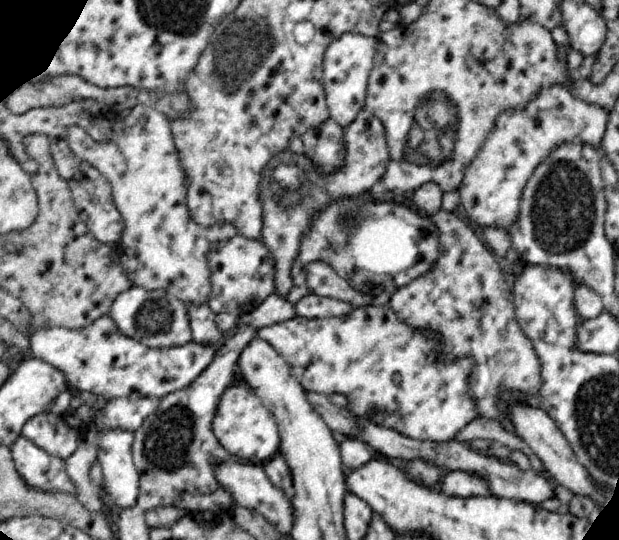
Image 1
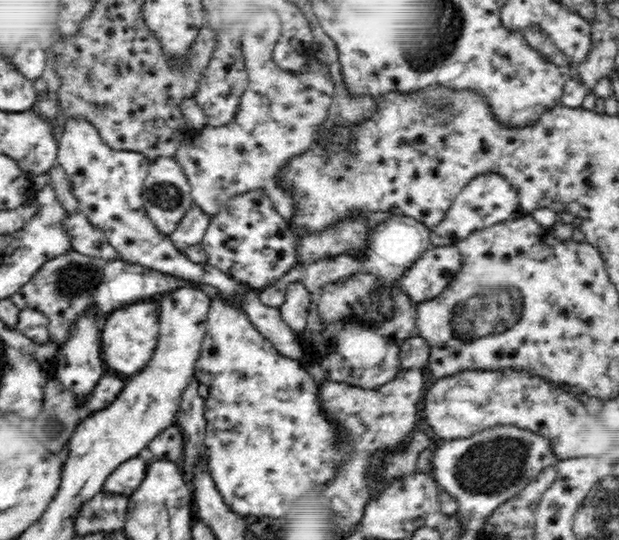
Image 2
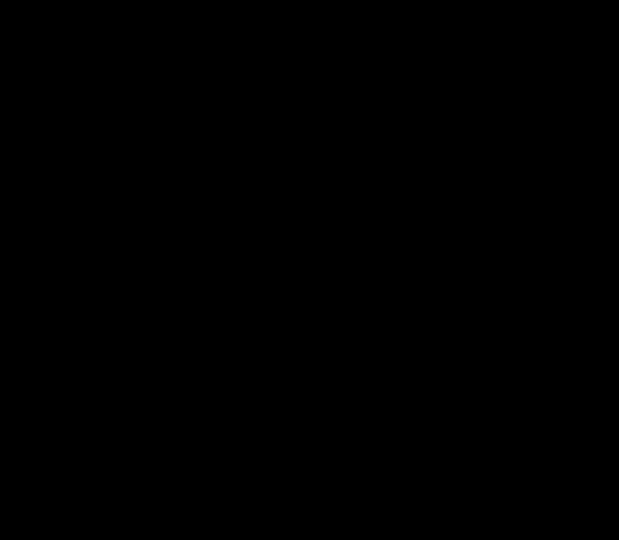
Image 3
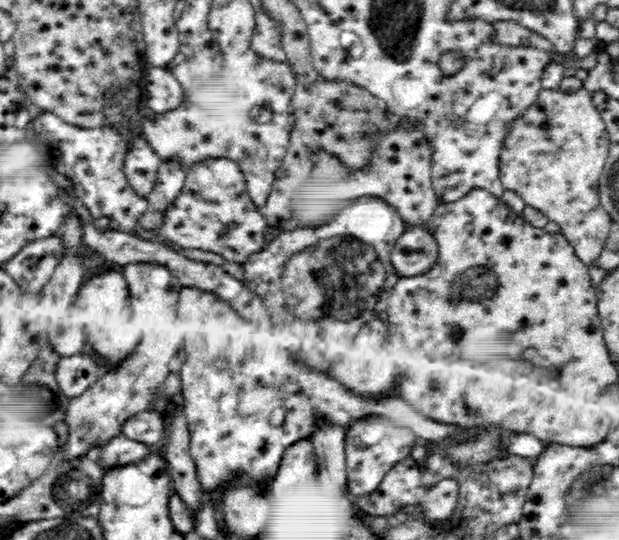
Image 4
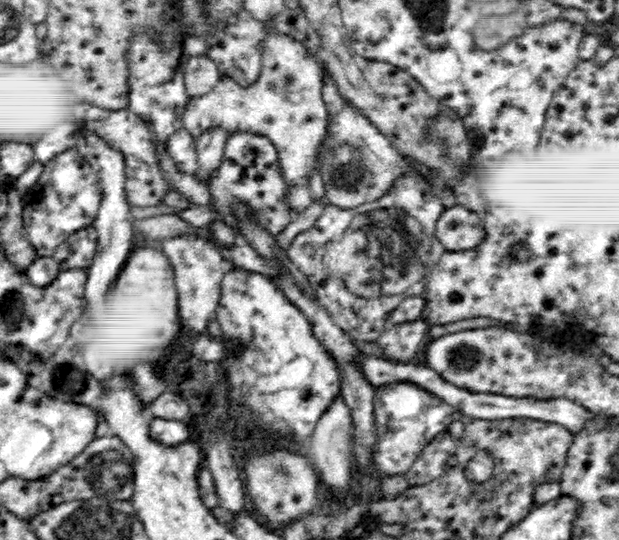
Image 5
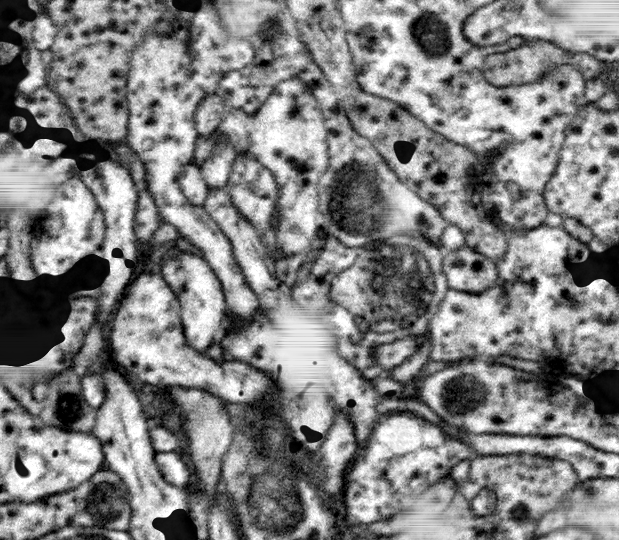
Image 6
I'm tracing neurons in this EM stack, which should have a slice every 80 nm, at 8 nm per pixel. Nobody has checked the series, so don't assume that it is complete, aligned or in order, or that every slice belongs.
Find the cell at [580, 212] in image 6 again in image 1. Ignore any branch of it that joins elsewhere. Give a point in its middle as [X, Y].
[255, 89]

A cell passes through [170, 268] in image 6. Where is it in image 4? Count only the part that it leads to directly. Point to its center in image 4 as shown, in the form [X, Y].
[95, 419]

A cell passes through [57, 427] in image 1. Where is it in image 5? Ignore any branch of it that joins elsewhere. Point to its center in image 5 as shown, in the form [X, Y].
[16, 158]

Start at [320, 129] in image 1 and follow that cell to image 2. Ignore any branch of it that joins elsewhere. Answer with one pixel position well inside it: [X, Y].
[345, 290]

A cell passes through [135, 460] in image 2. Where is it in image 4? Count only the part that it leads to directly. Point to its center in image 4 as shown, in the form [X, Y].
[120, 452]

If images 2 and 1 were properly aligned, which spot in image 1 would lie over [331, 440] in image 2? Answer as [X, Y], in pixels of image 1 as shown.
[450, 325]

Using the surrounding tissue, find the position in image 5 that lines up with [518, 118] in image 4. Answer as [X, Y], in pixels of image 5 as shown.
[553, 84]

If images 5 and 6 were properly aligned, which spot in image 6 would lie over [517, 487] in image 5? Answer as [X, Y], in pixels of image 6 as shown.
[516, 522]

